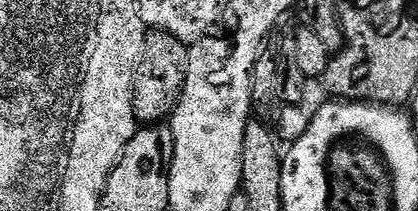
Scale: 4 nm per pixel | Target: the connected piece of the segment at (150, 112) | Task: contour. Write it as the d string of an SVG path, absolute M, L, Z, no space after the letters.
M162 30L146 33L141 62L133 77L133 107L138 123L161 124L172 115L185 87L188 63L189 46L186 43Z

